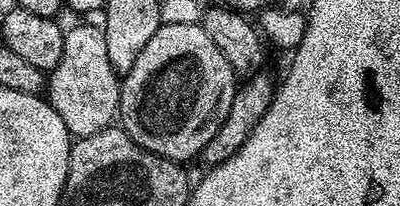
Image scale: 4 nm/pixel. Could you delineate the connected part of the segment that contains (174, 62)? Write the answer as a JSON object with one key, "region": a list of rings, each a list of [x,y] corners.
{"region":[[[199,22],[161,24],[137,55],[133,68],[122,75],[117,118],[122,130],[141,148],[187,164],[190,158],[202,155],[205,144],[225,124],[236,89],[234,68]]]}

